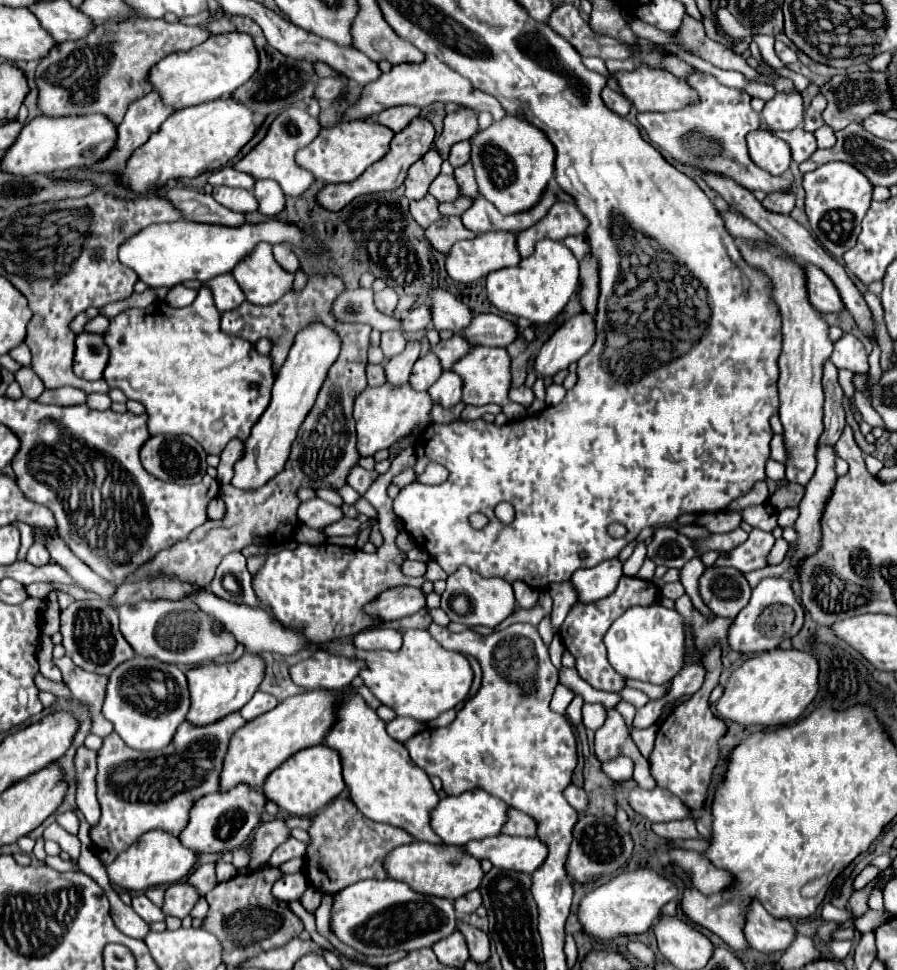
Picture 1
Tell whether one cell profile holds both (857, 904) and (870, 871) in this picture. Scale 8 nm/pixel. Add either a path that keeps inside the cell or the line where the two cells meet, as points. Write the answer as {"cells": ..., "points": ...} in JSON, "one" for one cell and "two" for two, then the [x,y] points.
{"cells":"two","points":[[855,891],[862,890],[864,887],[868,886],[868,884],[870,884],[870,882],[872,882],[878,875],[880,875]]}

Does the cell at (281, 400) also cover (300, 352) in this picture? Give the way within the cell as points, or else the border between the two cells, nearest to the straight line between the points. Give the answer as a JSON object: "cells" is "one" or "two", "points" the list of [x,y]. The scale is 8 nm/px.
{"cells":"one","points":[[289,374]]}

